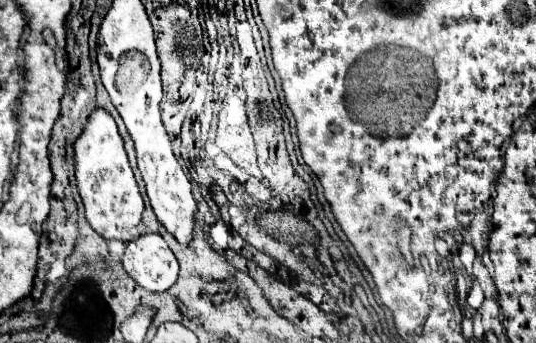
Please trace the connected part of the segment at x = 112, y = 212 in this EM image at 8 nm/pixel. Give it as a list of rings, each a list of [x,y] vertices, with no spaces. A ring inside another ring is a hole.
[[[100,107],[90,113],[84,131],[74,141],[74,175],[78,193],[86,207],[86,219],[96,233],[100,233],[104,239],[128,239],[130,231],[138,227],[142,219],[144,201],[130,169],[116,121]]]

